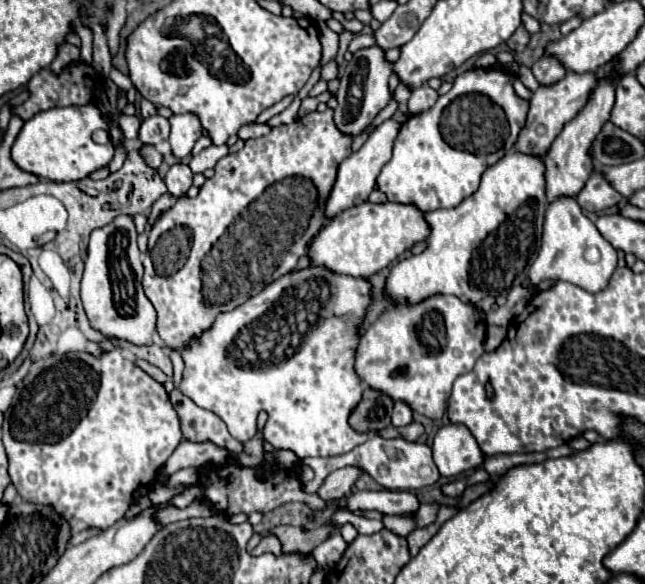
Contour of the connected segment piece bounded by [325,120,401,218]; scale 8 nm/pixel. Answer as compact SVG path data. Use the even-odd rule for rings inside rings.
M385 120L381 126L377 126L367 142L359 148L359 152L347 156L341 166L339 166L339 172L337 172L337 178L335 178L335 184L331 188L331 194L327 198L327 204L325 204L325 218L335 218L339 216L343 210L351 208L351 206L357 206L357 204L363 204L369 194L373 192L375 188L375 178L379 174L379 170L383 168L383 164L391 158L391 148L393 148L393 142L397 138L397 132L399 132L399 122L395 120Z

